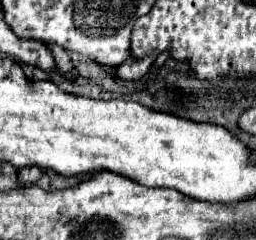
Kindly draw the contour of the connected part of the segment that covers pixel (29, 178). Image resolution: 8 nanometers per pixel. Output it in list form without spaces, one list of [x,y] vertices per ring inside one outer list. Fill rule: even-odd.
[[[33,165],[33,167],[23,167],[23,169],[19,169],[19,179],[21,179],[21,183],[23,185],[33,185],[33,183],[37,183],[39,179],[41,179],[41,175],[45,173],[45,169],[43,167],[37,167],[37,165]]]

